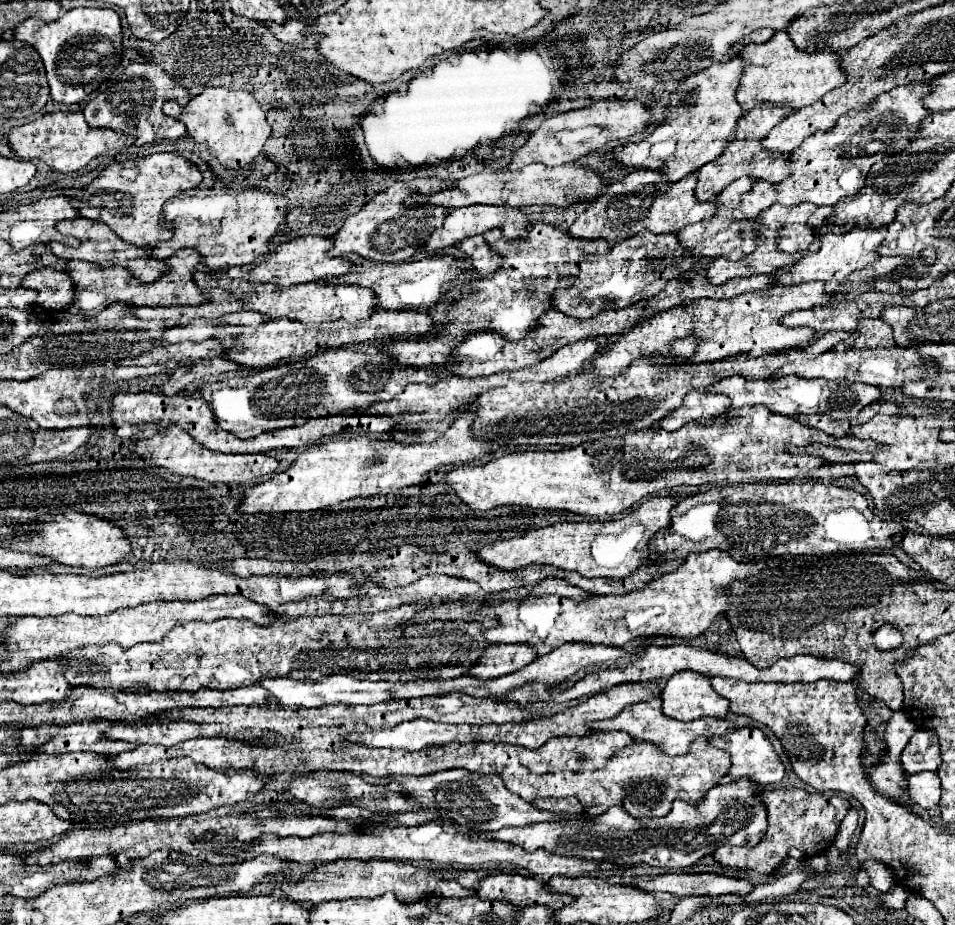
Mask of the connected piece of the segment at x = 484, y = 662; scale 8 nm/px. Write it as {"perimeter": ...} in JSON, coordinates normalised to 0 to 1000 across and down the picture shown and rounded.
{"perimeter":[[[513,697],[490,730],[498,734],[519,734],[538,725],[545,725],[561,712],[561,706],[551,697]]]}

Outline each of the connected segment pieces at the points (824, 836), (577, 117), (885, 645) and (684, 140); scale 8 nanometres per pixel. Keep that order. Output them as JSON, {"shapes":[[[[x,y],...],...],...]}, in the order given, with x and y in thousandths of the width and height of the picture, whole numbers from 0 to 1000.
{"shapes":[[[[804,853],[796,857],[796,866],[802,870],[804,898],[792,916],[752,916],[748,929],[754,935],[771,939],[787,939],[796,946],[808,946],[825,926],[827,916],[838,918],[844,926],[865,922],[875,905],[875,898],[890,875],[890,866],[875,857],[846,857],[842,853]]],[[[666,107],[624,109],[618,116],[580,124],[580,126],[572,129],[545,161],[540,161],[540,165],[536,168],[536,174],[530,183],[540,185],[540,183],[551,181],[555,176],[568,176],[568,178],[576,178],[576,181],[601,176],[603,172],[632,159],[635,152],[645,155],[645,152],[651,152],[655,148],[662,148],[664,144],[676,142],[679,129],[681,129],[681,120]]],[[[924,676],[924,680],[917,682],[915,693],[917,693],[917,699],[921,704],[934,704],[934,702],[942,699],[942,695],[945,695],[945,682],[940,682],[934,676]]],[[[769,62],[760,68],[748,66],[741,75],[716,85],[704,101],[697,118],[691,116],[691,129],[681,129],[683,144],[672,152],[643,159],[639,165],[635,165],[632,172],[643,174],[647,181],[658,185],[693,185],[699,198],[712,196],[720,187],[727,187],[735,178],[748,174],[754,170],[754,165],[758,165],[762,152],[766,152],[771,133],[777,126],[775,111],[769,105],[775,79],[777,66],[775,62]]]]}

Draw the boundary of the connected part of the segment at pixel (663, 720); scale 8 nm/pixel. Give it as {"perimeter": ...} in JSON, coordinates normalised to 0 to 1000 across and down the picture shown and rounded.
{"perimeter":[[[679,756],[672,760],[664,760],[651,766],[651,771],[647,771],[641,777],[632,777],[632,779],[620,779],[616,782],[618,788],[622,790],[655,790],[662,799],[666,801],[676,801],[676,803],[685,803],[687,808],[691,808],[697,816],[716,816],[723,810],[723,803],[737,795],[737,797],[748,797],[748,795],[758,795],[762,790],[766,790],[766,779],[762,777],[743,777],[743,775],[733,775],[725,782],[714,782],[714,779],[704,779],[702,775],[691,773],[691,756]]]}

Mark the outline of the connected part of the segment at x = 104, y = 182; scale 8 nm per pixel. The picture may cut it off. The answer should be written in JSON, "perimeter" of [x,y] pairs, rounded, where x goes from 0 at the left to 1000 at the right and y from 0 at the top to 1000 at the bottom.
{"perimeter":[[[182,165],[142,170],[138,174],[119,174],[86,204],[86,211],[80,217],[80,226],[88,237],[111,241],[128,261],[155,267],[165,261],[176,261],[180,254],[180,250],[172,248],[170,243],[170,222],[178,213],[207,202],[209,196],[212,191],[207,181]]]}

